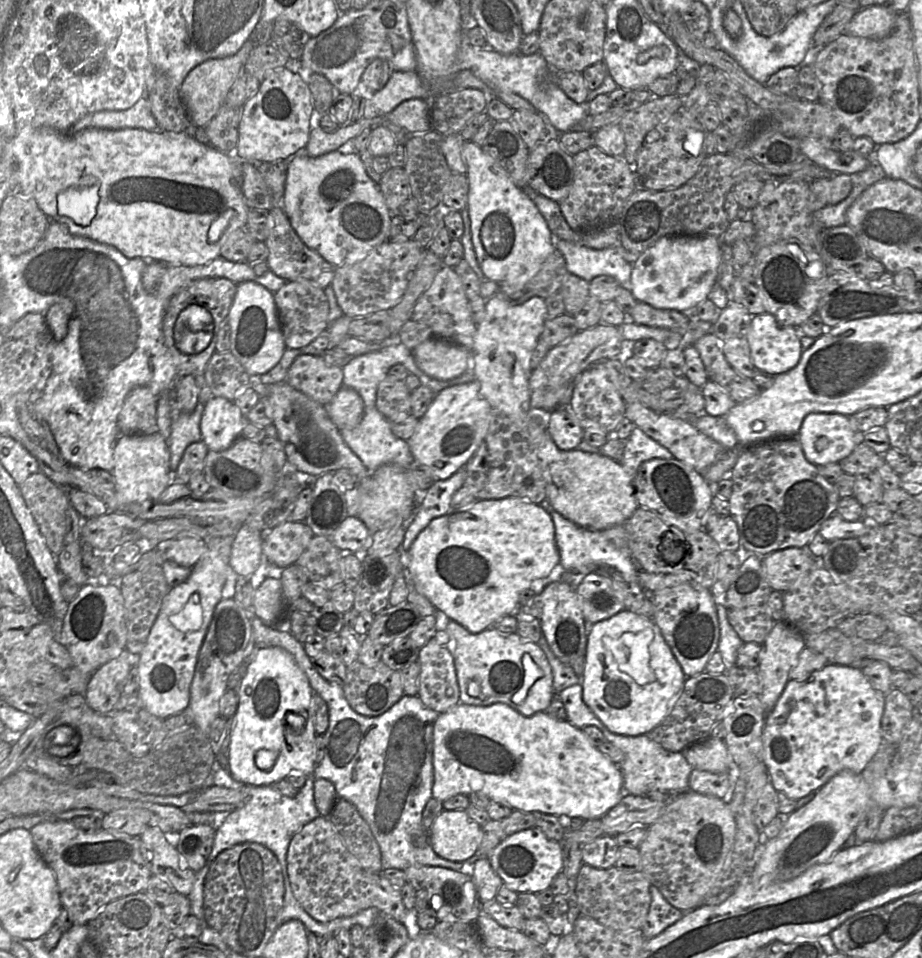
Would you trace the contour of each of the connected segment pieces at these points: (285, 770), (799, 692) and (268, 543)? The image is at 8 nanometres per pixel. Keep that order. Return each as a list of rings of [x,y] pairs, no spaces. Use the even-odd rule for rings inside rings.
[[[265,647],[260,648],[257,652],[255,659],[248,666],[247,672],[242,678],[240,685],[238,686],[238,697],[239,704],[237,713],[235,716],[234,727],[231,734],[231,741],[228,748],[228,768],[231,778],[238,783],[244,783],[246,785],[256,785],[256,786],[273,786],[278,781],[285,779],[290,773],[303,773],[305,775],[310,775],[313,773],[315,764],[315,718],[314,718],[314,708],[312,704],[313,690],[309,684],[306,675],[296,664],[292,655],[286,650],[279,647]],[[289,713],[294,713],[301,715],[305,718],[305,727],[299,732],[290,732],[290,726],[287,723],[287,715]]]
[[[827,664],[805,680],[789,680],[774,708],[767,712],[763,731],[763,758],[769,782],[778,792],[798,800],[816,792],[843,770],[861,774],[883,741],[881,719],[885,699],[886,694],[874,689],[863,672],[851,666]]]
[[[286,522],[264,533],[263,556],[272,564],[287,568],[294,565],[315,536],[305,522]]]

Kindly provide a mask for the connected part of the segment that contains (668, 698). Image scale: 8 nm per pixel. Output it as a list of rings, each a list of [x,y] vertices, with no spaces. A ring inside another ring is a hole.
[[[627,608],[592,624],[584,661],[583,700],[611,732],[620,735],[649,734],[668,715],[687,678],[654,621]]]

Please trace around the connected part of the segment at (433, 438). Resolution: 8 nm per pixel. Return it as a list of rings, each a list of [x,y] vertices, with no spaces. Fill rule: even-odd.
[[[477,380],[454,385],[437,393],[425,415],[419,419],[414,434],[407,441],[417,466],[434,481],[448,479],[465,468],[488,432],[492,411]]]

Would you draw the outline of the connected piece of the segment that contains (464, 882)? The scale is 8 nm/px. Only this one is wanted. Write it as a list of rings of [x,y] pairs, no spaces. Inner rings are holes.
[[[410,866],[404,870],[406,882],[416,890],[425,889],[429,894],[429,907],[435,910],[438,921],[474,923],[481,911],[481,904],[471,876],[439,866]]]

